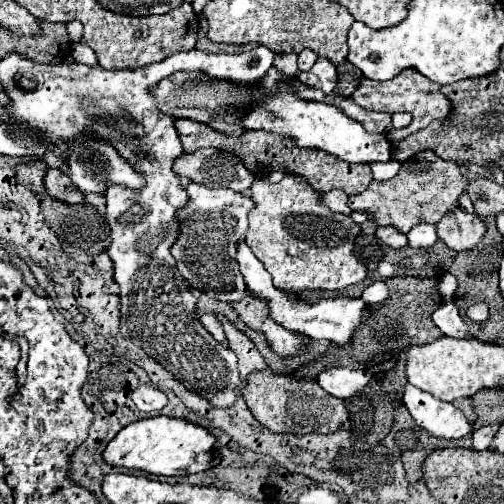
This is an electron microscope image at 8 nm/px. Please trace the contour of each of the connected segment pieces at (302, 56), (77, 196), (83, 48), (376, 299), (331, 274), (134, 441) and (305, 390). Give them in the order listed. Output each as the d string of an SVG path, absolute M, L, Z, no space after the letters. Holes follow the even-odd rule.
M303 49L299 53L299 71L309 71L309 67L317 61L317 55L311 49Z
M49 169L45 175L45 187L47 187L47 195L77 205L85 201L85 193L75 191L75 187L71 187L71 179L67 179L67 175L59 169Z
M77 41L75 45L73 45L73 59L75 61L79 61L79 63L85 63L85 65L97 65L97 59L95 59L95 53L93 53L93 49L91 47L87 47L85 43L81 43L81 41Z
M373 283L373 285L369 285L369 287L365 287L365 291L363 291L363 299L365 299L365 303L367 305L371 305L371 303L381 303L381 301L385 301L385 295L387 293L387 285L385 283Z
M285 175L279 183L269 183L267 179L255 181L251 185L251 197L257 203L249 215L249 229L245 235L247 245L255 257L265 265L273 277L273 285L281 291L301 295L305 291L335 291L345 289L347 285L359 283L367 277L367 267L359 263L353 255L355 239L361 235L361 225L355 223L349 215L333 213L323 205L323 193L315 193L309 181L301 175Z
M157 415L123 427L107 445L103 459L109 465L141 469L151 475L193 475L219 465L221 459L217 457L215 441L217 439L201 425L177 417Z
M269 367L263 371L253 371L247 377L247 385L241 389L241 395L253 413L253 417L271 433L321 433L327 435L341 427L349 413L341 399L325 393L313 379L295 379L291 375L273 373ZM295 403L295 409L293 409Z

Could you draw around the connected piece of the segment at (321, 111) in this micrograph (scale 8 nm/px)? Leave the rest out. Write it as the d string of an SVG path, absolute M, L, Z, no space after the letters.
M279 83L277 95L263 95L255 103L255 107L243 115L243 127L245 129L265 129L271 133L285 133L301 147L313 147L327 151L341 161L351 163L371 163L371 161L389 161L391 159L391 141L385 133L369 133L365 127L347 117L341 109L317 101L303 101L295 93L295 89L289 83Z

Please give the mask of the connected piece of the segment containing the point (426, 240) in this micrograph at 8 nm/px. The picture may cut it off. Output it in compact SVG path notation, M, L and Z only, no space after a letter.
M419 223L407 233L407 237L409 237L409 245L411 247L429 247L429 245L433 245L437 241L435 225Z

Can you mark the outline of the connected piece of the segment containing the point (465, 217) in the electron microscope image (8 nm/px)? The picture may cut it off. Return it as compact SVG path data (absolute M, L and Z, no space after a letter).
M453 209L441 217L437 223L437 235L445 241L447 247L455 251L473 249L485 233L485 223L475 213L463 209Z

